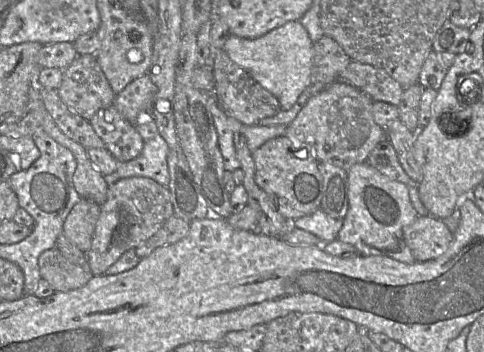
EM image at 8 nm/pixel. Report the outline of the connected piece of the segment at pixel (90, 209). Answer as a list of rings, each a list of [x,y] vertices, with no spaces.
[[[81,198],[71,209],[63,224],[63,235],[84,253],[91,248],[100,205]]]

